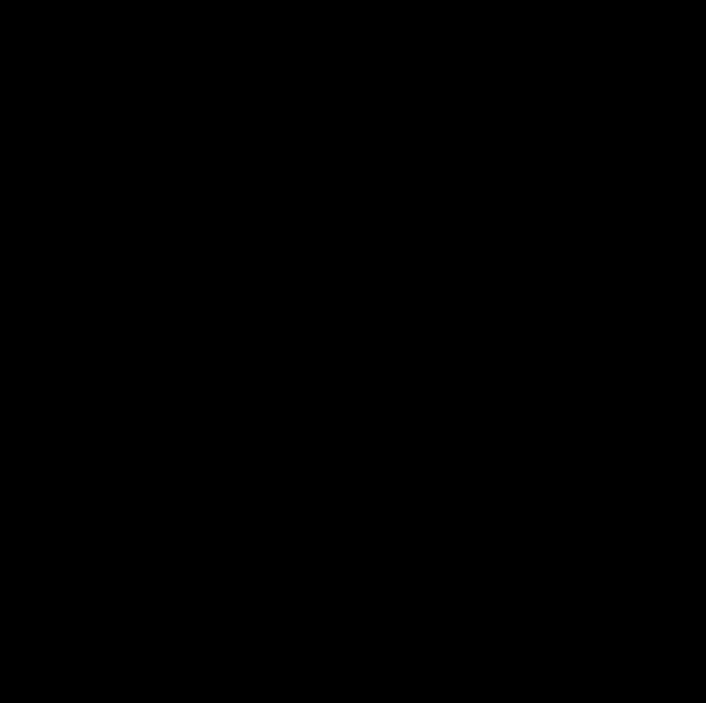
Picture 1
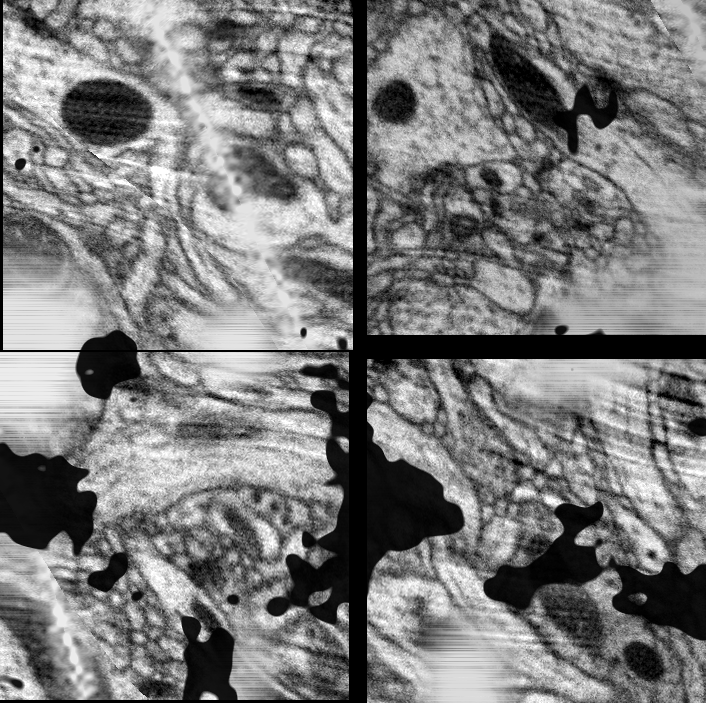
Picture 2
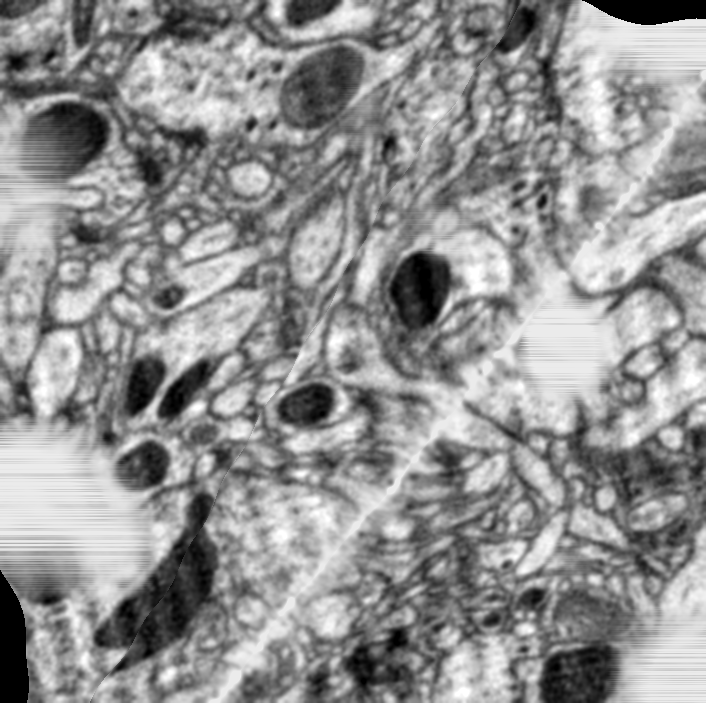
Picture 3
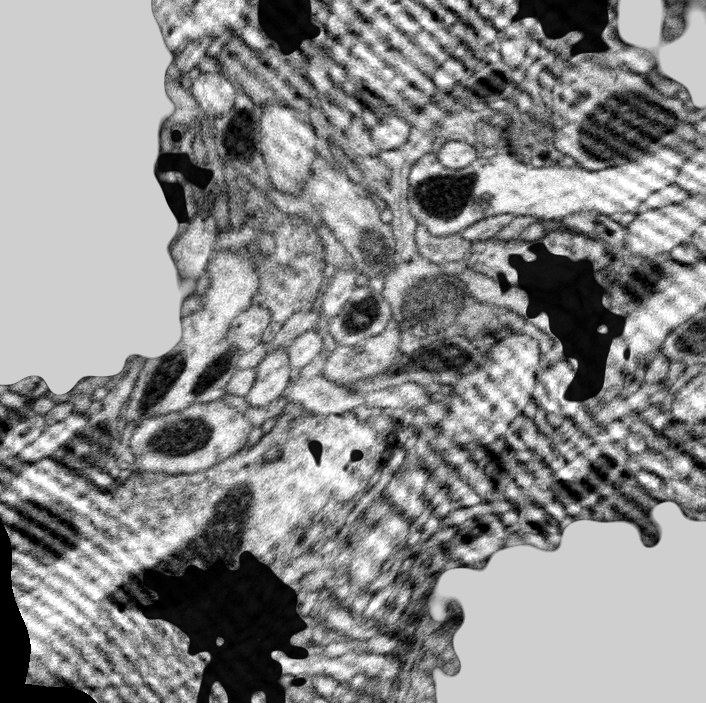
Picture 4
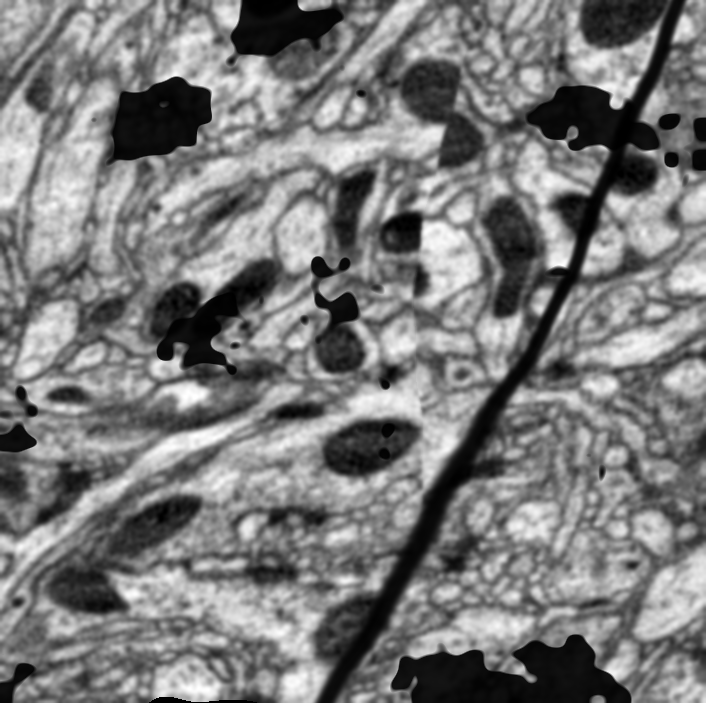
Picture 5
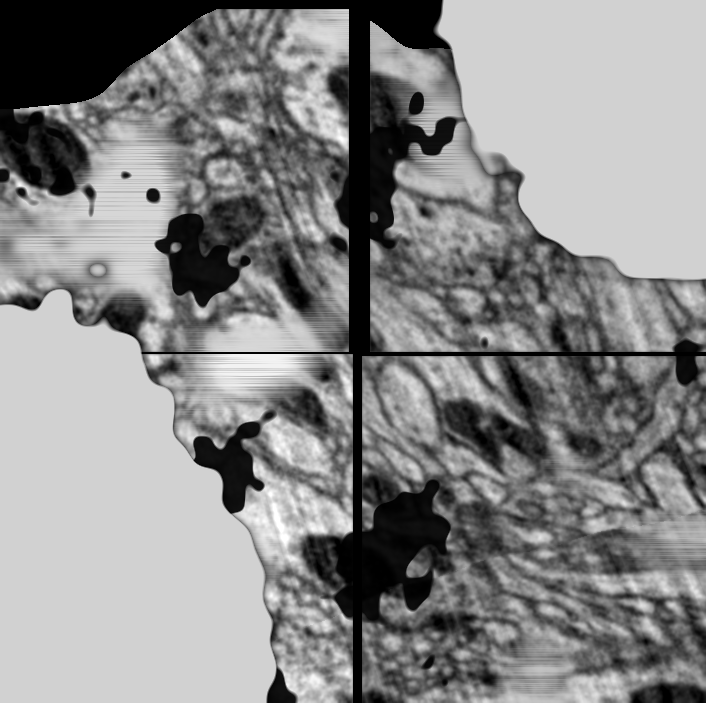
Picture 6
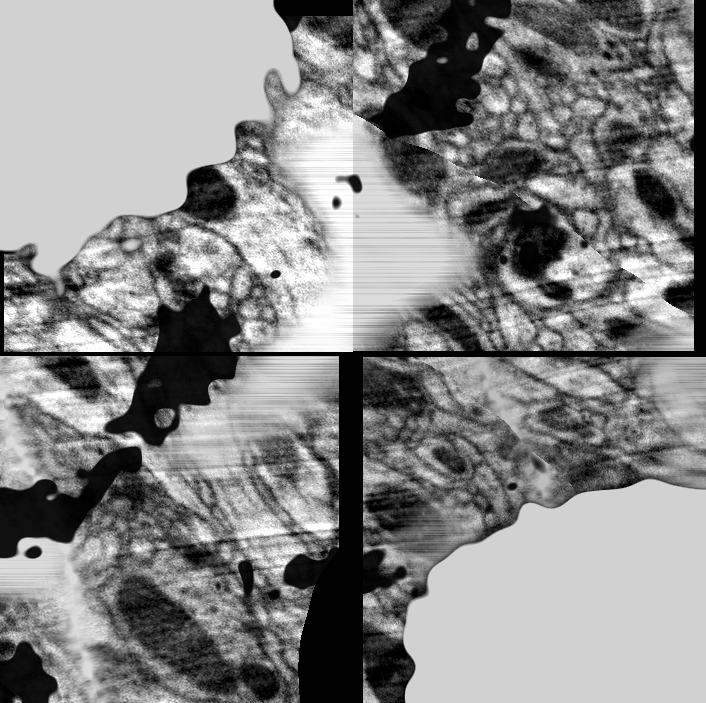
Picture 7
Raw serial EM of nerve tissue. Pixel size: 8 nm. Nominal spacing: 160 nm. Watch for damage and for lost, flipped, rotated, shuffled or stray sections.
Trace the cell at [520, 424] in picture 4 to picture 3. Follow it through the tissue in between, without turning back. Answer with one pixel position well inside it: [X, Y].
[500, 557]

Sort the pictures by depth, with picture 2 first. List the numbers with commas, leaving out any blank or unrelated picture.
2, 7, 6, 5, 3, 4

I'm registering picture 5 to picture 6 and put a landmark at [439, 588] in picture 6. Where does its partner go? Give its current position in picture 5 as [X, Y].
[312, 467]

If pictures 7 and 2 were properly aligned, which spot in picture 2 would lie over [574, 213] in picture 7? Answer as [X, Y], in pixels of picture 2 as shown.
[283, 158]

